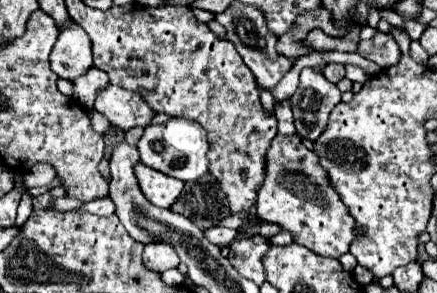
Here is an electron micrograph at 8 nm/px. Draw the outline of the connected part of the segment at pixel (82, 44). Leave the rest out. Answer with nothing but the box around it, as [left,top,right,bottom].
[49,20,91,80]

